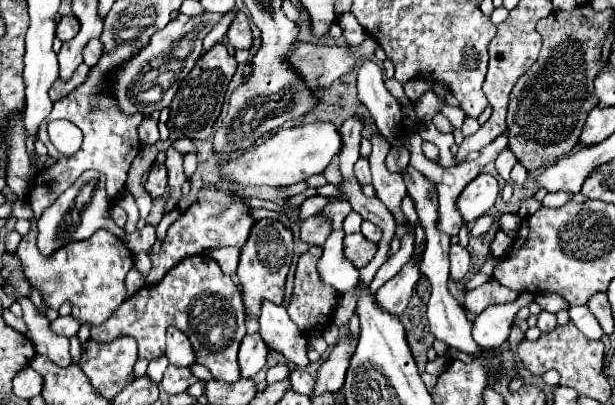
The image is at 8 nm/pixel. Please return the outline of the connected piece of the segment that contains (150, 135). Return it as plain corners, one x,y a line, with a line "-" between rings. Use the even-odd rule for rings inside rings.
151,117
143,119
143,123
139,125
139,133
143,133
143,143
145,145
153,145
159,141
159,131
157,131
157,121
153,121

